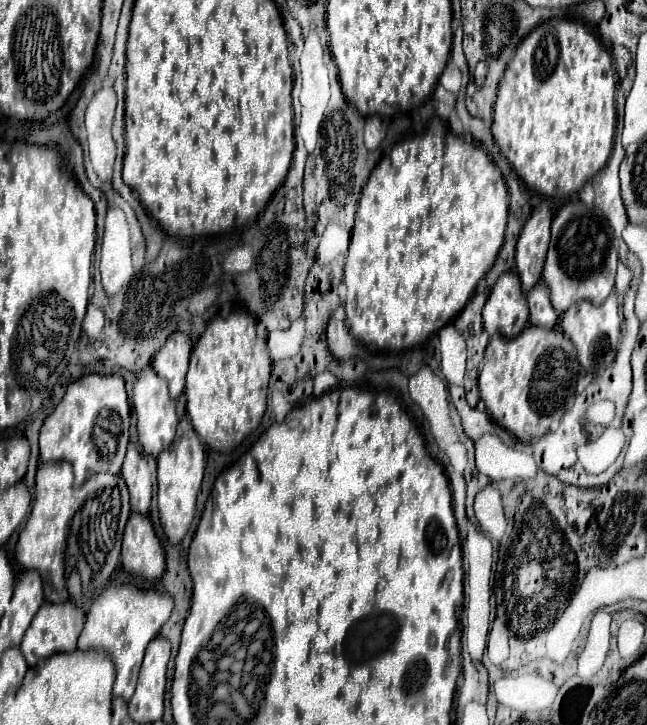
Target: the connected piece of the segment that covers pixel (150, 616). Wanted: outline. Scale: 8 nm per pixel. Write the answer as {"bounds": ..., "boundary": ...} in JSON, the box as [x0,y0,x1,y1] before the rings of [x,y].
{"bounds":[78,584,172,700],"boundary":[[[132,584],[108,586],[92,602],[84,630],[78,640],[78,650],[104,650],[112,656],[116,668],[114,696],[128,700],[134,694],[138,670],[142,666],[144,650],[152,638],[156,638],[160,626],[170,618],[172,598],[168,594],[158,594],[152,590],[138,590]]]}

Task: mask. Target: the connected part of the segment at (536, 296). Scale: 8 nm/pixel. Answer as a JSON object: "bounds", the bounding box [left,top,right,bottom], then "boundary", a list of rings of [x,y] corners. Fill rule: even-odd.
{"bounds":[526,282,558,328],"boundary":[[[544,282],[536,284],[536,288],[532,288],[526,294],[528,306],[530,306],[530,324],[532,326],[542,326],[542,328],[554,328],[558,322],[558,314],[552,308],[550,302],[550,294],[548,288],[544,286]]]}

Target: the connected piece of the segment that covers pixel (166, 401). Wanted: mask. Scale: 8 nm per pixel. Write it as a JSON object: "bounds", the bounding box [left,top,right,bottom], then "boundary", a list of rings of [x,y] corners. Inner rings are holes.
{"bounds":[134,366,178,456],"boundary":[[[146,366],[138,376],[134,384],[134,408],[138,414],[138,442],[142,446],[144,454],[158,456],[162,450],[166,450],[176,434],[178,426],[178,416],[176,416],[176,402],[172,402],[168,388],[164,386],[164,380],[150,368]]]}

